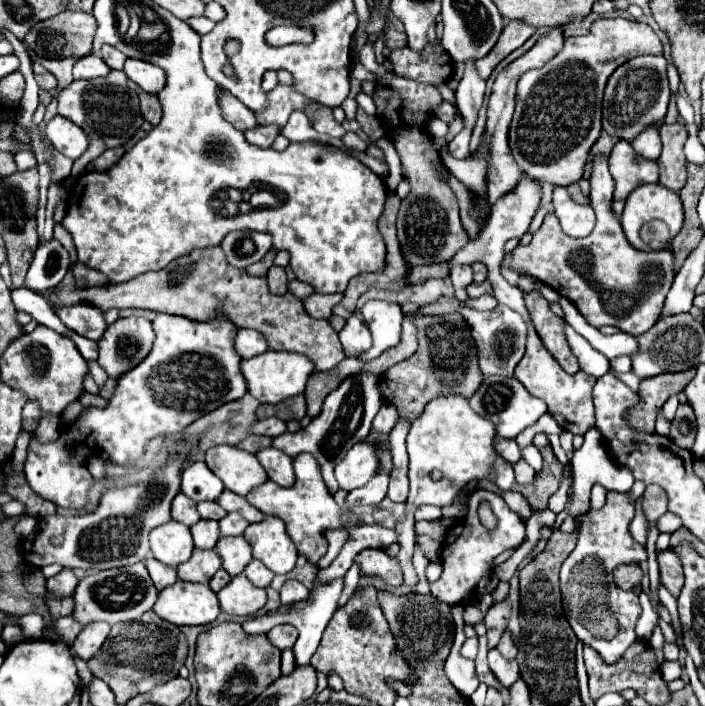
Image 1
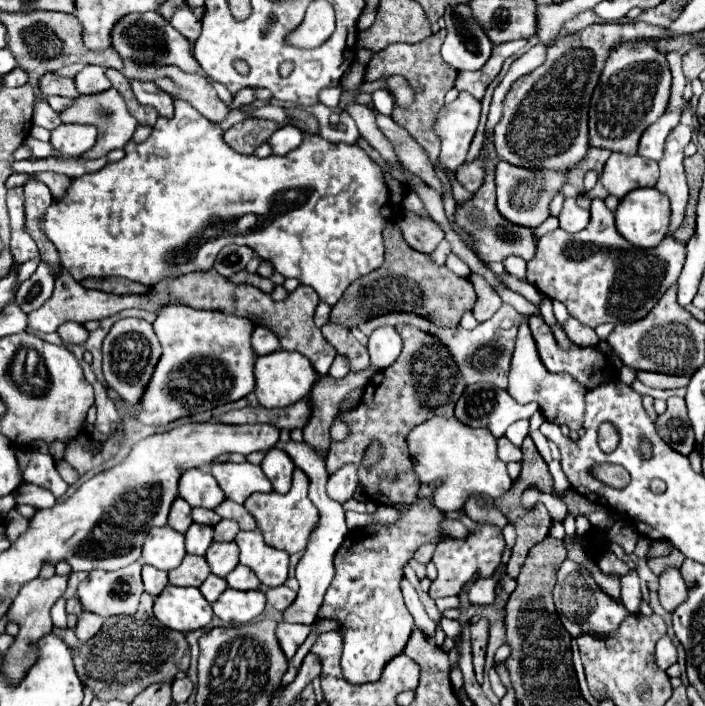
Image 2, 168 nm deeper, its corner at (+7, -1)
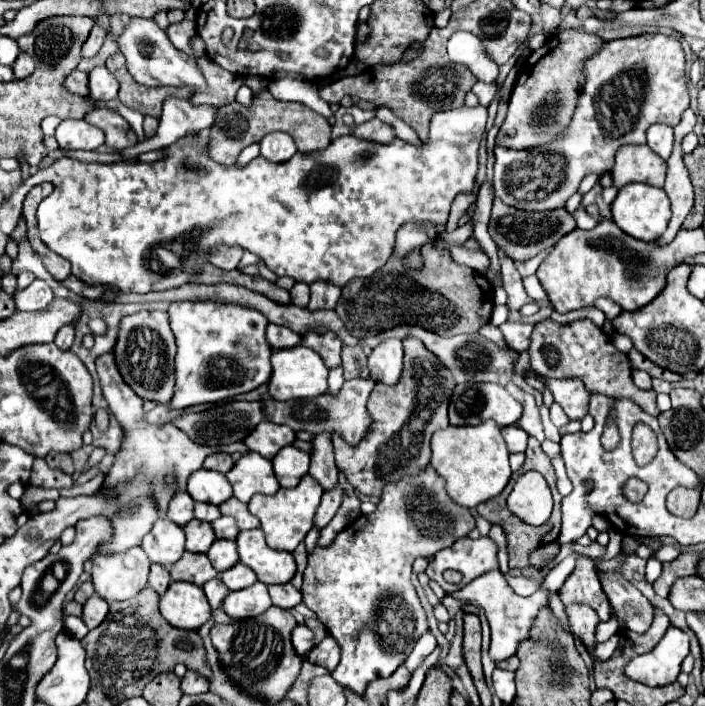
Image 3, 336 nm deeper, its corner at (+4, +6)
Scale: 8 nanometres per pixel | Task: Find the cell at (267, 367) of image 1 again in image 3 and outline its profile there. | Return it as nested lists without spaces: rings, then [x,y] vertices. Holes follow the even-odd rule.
[[[297,345],[293,349],[279,349],[271,357],[273,363],[273,375],[269,379],[269,393],[277,401],[289,401],[289,399],[307,399],[307,397],[319,397],[327,393],[327,367],[319,353],[305,345]]]

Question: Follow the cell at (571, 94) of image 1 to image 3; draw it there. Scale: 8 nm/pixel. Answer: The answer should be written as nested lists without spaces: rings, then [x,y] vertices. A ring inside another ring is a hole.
[[[559,31],[545,45],[533,51],[515,81],[507,117],[499,129],[497,145],[511,149],[527,149],[531,145],[545,145],[553,141],[571,121],[575,109],[575,97],[579,95],[579,85],[583,85],[581,67],[583,61],[599,51],[603,41],[597,35],[581,31]]]

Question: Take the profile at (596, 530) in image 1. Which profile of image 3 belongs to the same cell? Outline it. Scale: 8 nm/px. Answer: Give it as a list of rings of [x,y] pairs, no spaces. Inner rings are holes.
[[[583,557],[577,559],[575,571],[565,581],[563,591],[559,591],[559,597],[563,605],[571,605],[571,603],[591,605],[601,621],[609,619],[609,599],[601,587],[597,569],[591,559],[583,559]]]

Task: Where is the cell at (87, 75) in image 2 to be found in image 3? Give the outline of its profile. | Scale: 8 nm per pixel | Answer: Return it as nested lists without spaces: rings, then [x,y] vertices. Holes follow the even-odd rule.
[[[95,67],[89,73],[89,89],[95,101],[111,101],[117,97],[119,81],[105,67]]]

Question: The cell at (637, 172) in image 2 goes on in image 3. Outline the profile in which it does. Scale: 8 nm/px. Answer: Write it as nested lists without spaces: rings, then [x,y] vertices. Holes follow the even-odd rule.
[[[623,145],[615,155],[615,167],[611,175],[613,185],[619,189],[633,181],[663,187],[665,161],[647,145]]]

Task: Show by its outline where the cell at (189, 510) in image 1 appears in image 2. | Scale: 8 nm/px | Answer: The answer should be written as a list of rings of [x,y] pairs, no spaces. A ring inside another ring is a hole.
[[[178,496],[174,502],[172,502],[172,508],[170,508],[170,514],[168,514],[168,526],[172,526],[174,530],[178,532],[186,532],[186,528],[192,524],[192,516],[190,516],[190,506]]]

